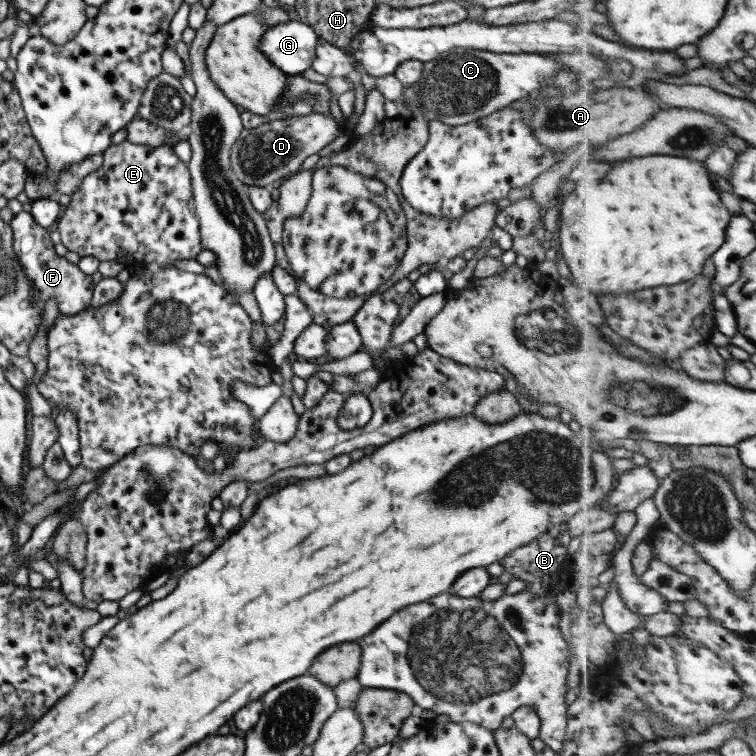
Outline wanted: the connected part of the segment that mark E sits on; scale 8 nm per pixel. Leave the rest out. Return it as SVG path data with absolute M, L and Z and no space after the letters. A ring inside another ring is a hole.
M121 141L118 144L107 146L107 148L101 152L101 156L101 166L99 166L95 172L87 174L87 176L81 180L79 188L69 194L70 201L64 206L63 214L61 214L59 220L56 220L57 228L55 230L59 232L60 242L65 246L66 250L75 252L75 254L78 254L80 257L92 256L99 262L103 262L103 260L116 260L122 263L125 268L141 266L141 262L143 262L143 267L149 267L149 262L157 262L157 266L159 264L161 264L161 266L169 266L169 264L173 264L175 260L195 260L197 254L203 250L203 247L201 247L201 237L199 237L199 221L197 221L197 215L193 208L189 171L186 163L180 161L177 156L175 156L172 147L169 144L165 144L151 148L151 146Z

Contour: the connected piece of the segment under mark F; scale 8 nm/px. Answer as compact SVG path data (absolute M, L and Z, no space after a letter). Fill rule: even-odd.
M25 208L12 216L9 221L12 232L12 249L25 277L32 283L34 298L40 306L49 298L55 299L59 314L71 316L90 306L92 288L94 286L90 275L83 274L76 264L71 264L53 251L53 243L49 239L49 232L39 226Z

